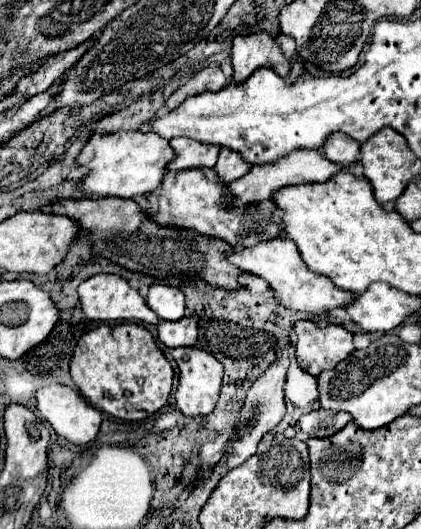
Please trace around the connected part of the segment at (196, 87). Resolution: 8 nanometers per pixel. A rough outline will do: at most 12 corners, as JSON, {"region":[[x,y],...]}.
{"region":[[217,63],[195,73],[167,99],[175,109],[191,95],[219,91],[227,77]]}

